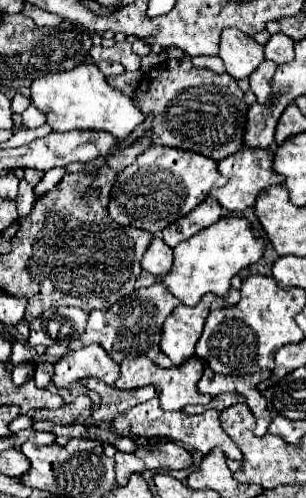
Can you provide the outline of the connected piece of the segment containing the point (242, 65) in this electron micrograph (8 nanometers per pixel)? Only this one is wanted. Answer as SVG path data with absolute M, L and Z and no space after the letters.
M224 29L218 55L222 57L226 71L234 79L242 79L264 61L264 47L238 29Z

